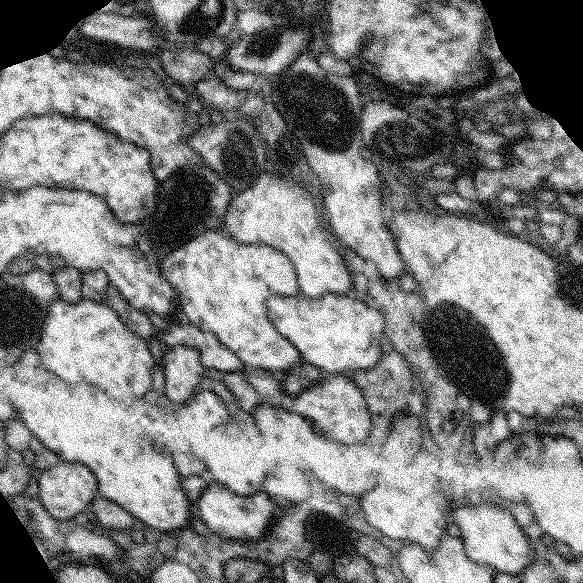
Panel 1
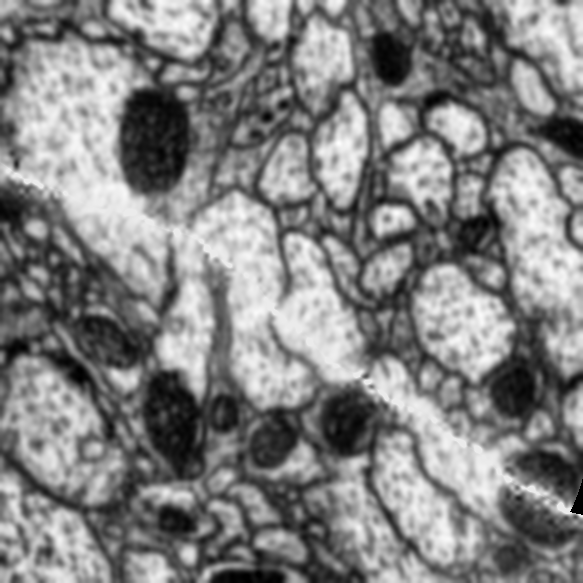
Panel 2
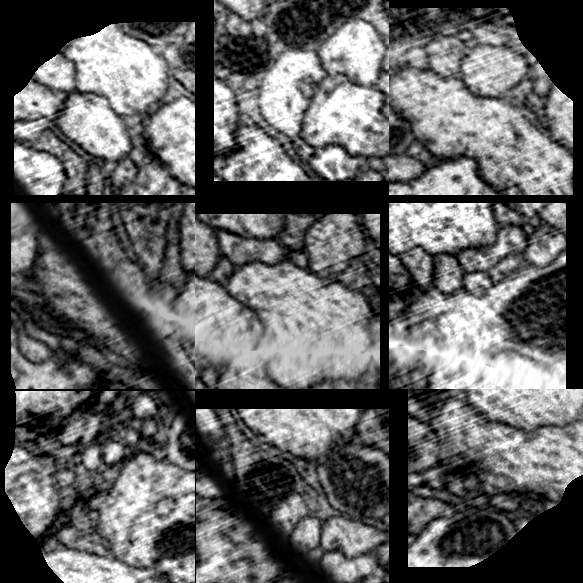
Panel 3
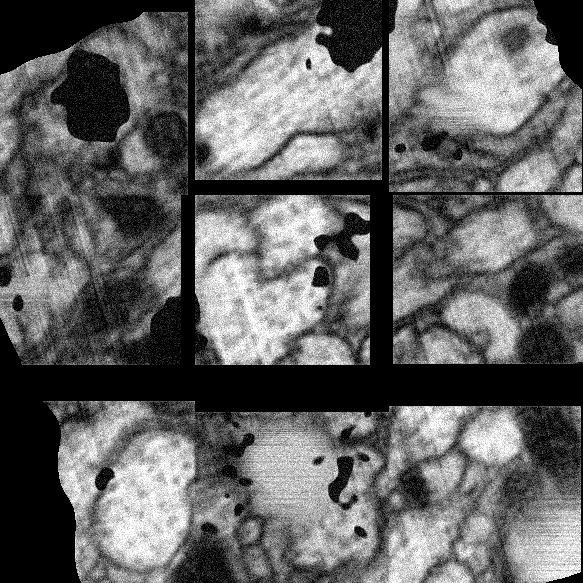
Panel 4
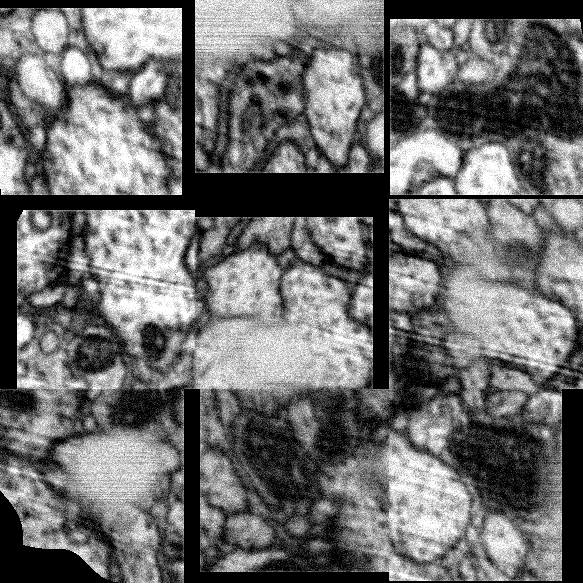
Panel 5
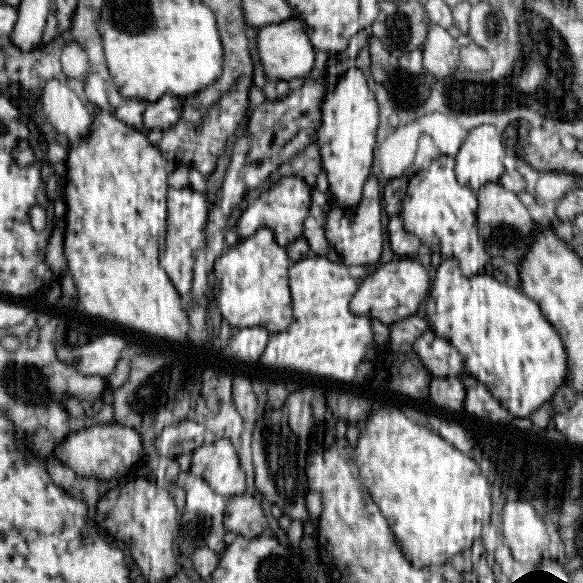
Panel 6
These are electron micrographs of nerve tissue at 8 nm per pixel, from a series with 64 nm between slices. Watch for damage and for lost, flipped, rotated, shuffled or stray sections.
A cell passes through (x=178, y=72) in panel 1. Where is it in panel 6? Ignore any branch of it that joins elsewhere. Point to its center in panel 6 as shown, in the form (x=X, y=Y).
(x=244, y=515)

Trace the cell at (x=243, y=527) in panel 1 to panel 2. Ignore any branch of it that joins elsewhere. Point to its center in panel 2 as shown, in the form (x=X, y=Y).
(x=463, y=128)

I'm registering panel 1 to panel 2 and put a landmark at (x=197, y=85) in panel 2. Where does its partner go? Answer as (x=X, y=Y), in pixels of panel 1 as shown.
(x=475, y=423)

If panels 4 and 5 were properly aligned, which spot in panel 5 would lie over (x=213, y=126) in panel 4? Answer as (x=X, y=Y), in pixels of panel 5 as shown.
(x=136, y=316)

